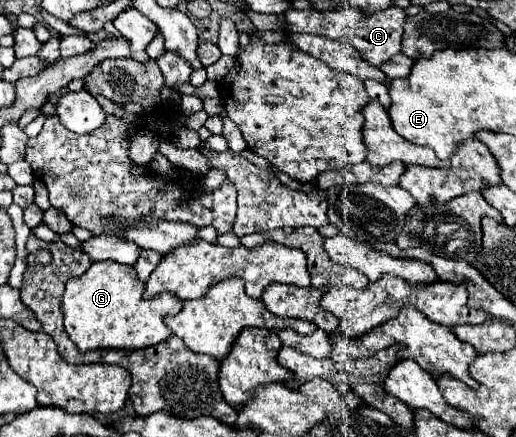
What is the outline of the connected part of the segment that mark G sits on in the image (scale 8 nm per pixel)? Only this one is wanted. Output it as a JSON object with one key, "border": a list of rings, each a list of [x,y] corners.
{"border":[[[97,261],[83,275],[69,279],[61,295],[61,313],[67,337],[81,353],[95,349],[141,349],[165,341],[171,331],[163,323],[165,315],[181,311],[183,301],[165,291],[153,299],[143,299],[143,283],[131,265],[117,261]]]}

